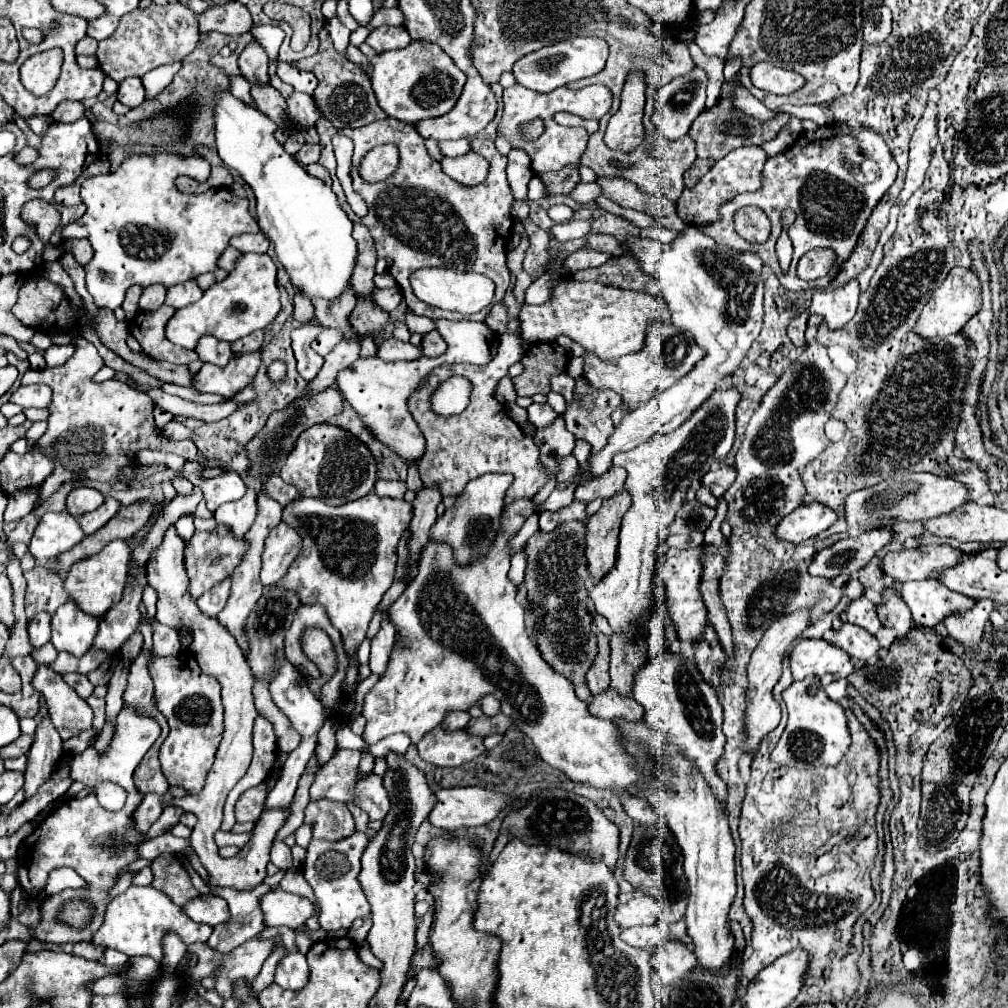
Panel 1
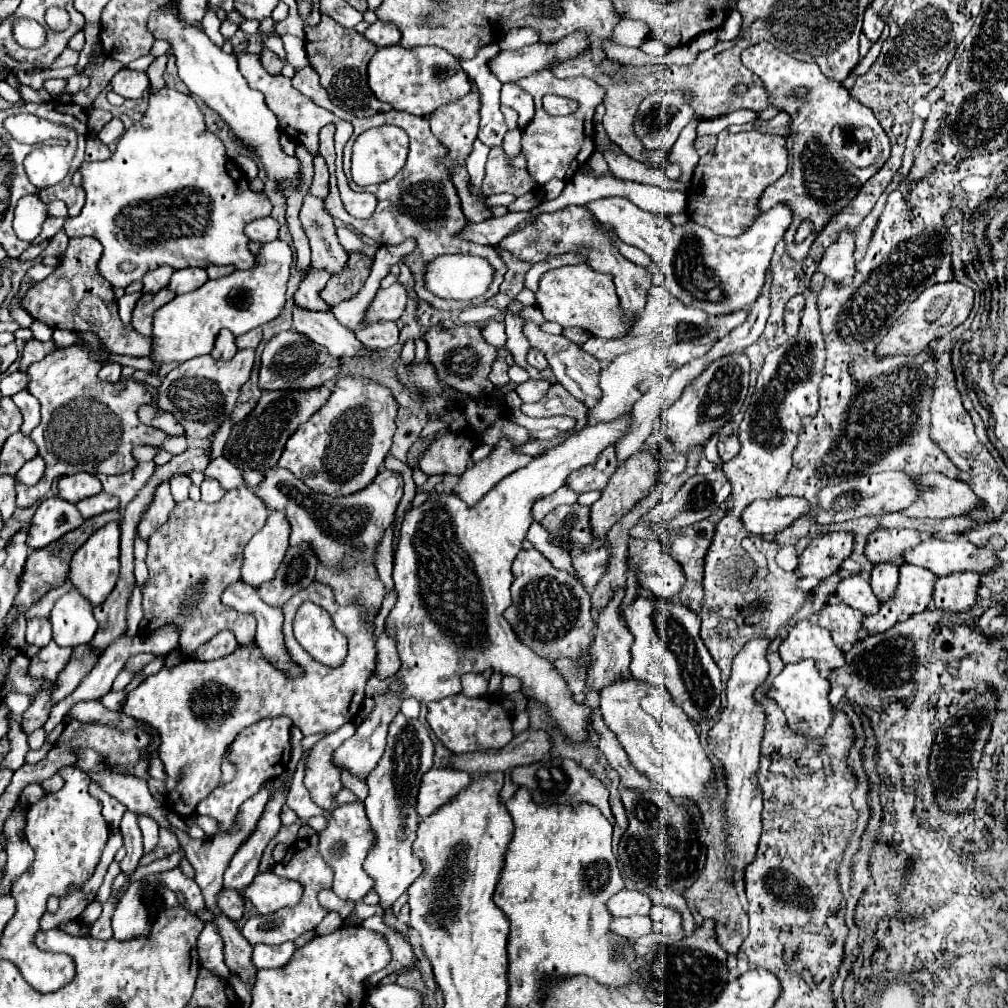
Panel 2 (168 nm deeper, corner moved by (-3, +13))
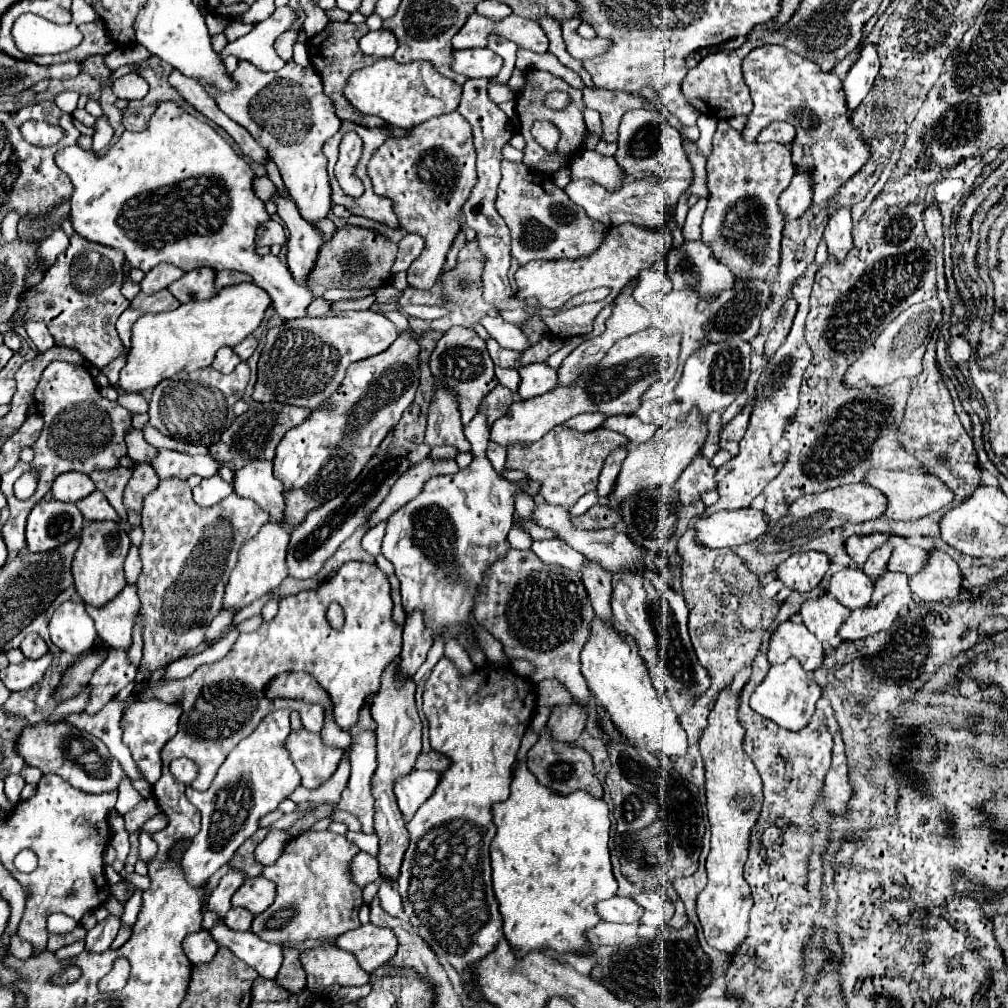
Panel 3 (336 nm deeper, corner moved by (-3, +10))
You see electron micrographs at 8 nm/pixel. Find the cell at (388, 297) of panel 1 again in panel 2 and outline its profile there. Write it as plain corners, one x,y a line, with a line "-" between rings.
339,226
339,228
337,228
337,236
339,236
341,246
343,246
347,252
365,252
367,256
375,256
375,252
377,252
377,248
363,244
363,240
361,240
355,232
351,232
347,226

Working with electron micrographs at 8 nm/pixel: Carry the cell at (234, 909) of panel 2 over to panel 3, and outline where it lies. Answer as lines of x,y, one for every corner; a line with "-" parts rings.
231,907
225,915
225,925
233,931
247,931
251,927
251,921
253,921
253,913
241,907

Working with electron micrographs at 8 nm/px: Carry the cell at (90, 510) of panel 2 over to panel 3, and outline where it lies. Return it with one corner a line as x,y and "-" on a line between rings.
93,491
89,497
77,501
75,505
81,511
81,515
85,517
85,521
105,521
105,519
119,521
115,509
109,505
109,501
105,499
101,491

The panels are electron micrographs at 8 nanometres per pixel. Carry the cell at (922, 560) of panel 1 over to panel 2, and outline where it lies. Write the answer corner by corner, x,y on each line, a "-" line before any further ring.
877,528
867,536
865,556
873,564
893,562
895,566
903,564
903,552
921,542
915,530
905,528

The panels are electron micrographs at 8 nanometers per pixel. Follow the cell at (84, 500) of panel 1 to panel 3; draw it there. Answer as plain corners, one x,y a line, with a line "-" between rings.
63,473
55,479
51,493
55,499
65,503
77,503
79,499
91,495
95,491
95,483
89,479
89,475
83,473

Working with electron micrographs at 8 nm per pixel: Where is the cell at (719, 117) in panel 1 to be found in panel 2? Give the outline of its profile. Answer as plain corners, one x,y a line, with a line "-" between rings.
779,112
773,120
769,122
755,122
755,124
745,124
745,126
729,126
729,130
743,132
743,130
759,130
759,132
769,132
769,134
779,134
783,138
789,136
789,114

